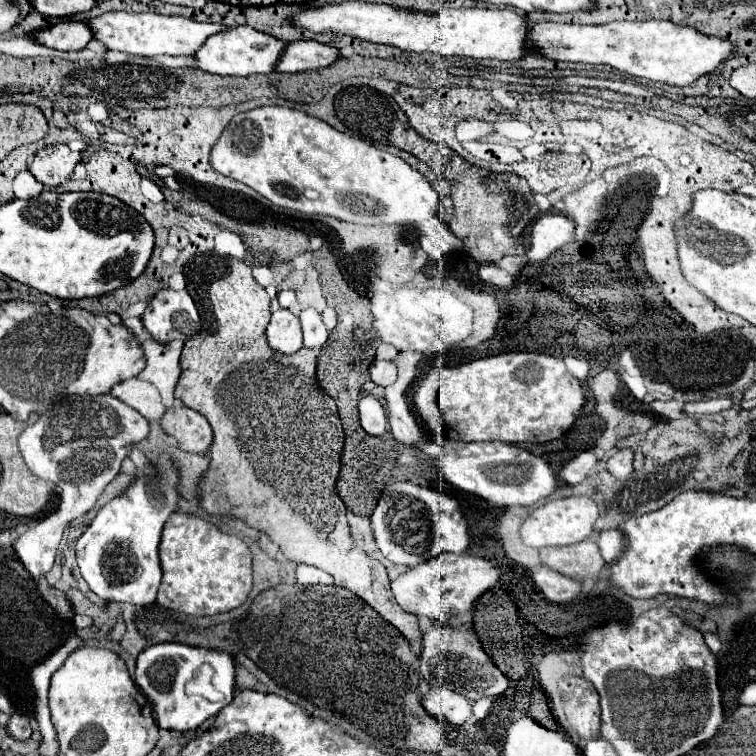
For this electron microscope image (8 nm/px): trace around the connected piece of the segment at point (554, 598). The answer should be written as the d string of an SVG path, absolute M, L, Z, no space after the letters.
M541 567L533 575L533 581L551 603L571 603L581 593L579 581L569 579L565 575L559 575L557 571L551 571L549 567Z

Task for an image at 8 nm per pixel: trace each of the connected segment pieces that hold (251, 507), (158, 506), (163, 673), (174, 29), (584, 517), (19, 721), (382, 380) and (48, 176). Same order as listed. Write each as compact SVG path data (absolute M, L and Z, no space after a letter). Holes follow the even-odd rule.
M203 253L185 263L183 275L187 291L201 315L201 331L183 347L183 375L175 387L175 397L183 401L183 405L205 415L215 433L211 467L201 481L203 509L213 515L239 517L257 531L265 531L289 561L315 565L327 571L335 579L335 585L351 589L413 643L421 637L417 617L397 605L385 567L353 547L345 505L335 491L345 435L335 401L321 393L323 389L315 377L315 351L303 347L293 355L275 355L275 351L267 347L265 319L271 317L271 299L257 285L245 261Z
M165 451L153 467L153 473L137 477L121 495L101 507L77 541L81 575L89 587L103 591L105 601L125 601L139 607L155 603L163 575L159 565L159 543L163 525L167 523L167 519L163 519L163 511L167 511L167 475L159 475L159 469L167 471L167 467L175 467L175 461Z
M185 643L149 645L137 657L135 685L149 699L155 721L161 729L175 729L175 731L197 729L201 723L205 723L209 717L217 715L225 705L231 703L233 691L235 691L235 659L225 651L193 647ZM203 663L209 663L215 669L215 681L221 685L221 697L217 701L209 701L201 695L185 693L187 683L195 679L195 673Z
M103 13L99 17L85 19L95 41L103 43L109 51L123 51L129 55L193 55L207 35L225 31L227 27L217 23L197 23L187 17L177 15L157 15L157 13Z
M565 497L557 501L547 501L545 505L533 509L521 525L521 537L529 547L549 547L549 545L573 545L585 541L593 533L595 519L599 517L597 503L591 497Z
M13 713L11 719L9 719L9 723L7 723L7 731L9 731L9 735L13 739L25 741L25 739L31 737L31 725L29 723L31 723L29 717L25 717L21 713Z
M374 361L370 367L370 377L375 384L385 388L397 378L396 365L390 361Z
M49 145L49 147L43 147L35 155L33 163L29 165L29 171L43 185L57 187L65 179L71 177L73 169L75 169L75 165L79 161L81 161L81 155L75 153L75 151L71 151L67 145L59 145L59 149L53 147L53 145Z

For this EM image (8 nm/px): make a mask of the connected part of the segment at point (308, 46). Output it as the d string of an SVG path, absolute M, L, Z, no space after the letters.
M295 41L285 47L281 53L275 71L279 73L301 73L309 69L319 69L331 65L339 59L339 51L331 45L323 45L317 41Z

